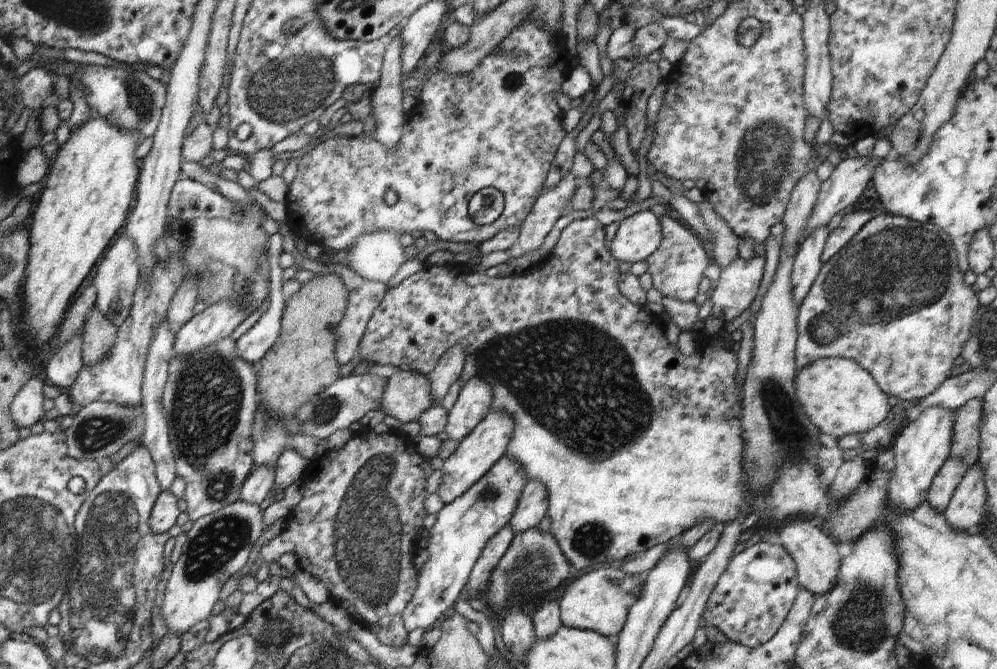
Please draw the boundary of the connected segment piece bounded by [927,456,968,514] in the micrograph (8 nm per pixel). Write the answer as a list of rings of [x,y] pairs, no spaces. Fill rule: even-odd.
[[[949,456],[944,461],[928,489],[927,501],[931,507],[943,514],[967,469],[967,464],[962,459]]]

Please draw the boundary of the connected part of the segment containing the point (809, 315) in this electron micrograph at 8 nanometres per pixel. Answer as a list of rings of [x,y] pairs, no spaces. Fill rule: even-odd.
[[[890,213],[877,215],[867,222],[832,258],[823,263],[816,280],[798,307],[798,336],[795,344],[795,359],[799,367],[805,367],[819,358],[838,357],[855,360],[866,372],[872,375],[884,394],[897,400],[922,400],[932,394],[948,377],[952,377],[954,360],[961,355],[962,347],[970,338],[974,315],[980,306],[977,292],[964,283],[957,265],[957,252],[950,235],[932,223],[919,223]]]

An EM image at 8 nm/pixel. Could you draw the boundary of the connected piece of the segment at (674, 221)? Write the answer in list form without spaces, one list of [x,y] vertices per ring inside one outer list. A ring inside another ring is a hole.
[[[674,214],[659,217],[662,231],[660,246],[645,261],[647,272],[652,277],[653,287],[663,297],[679,301],[694,301],[704,269],[713,262],[705,242],[699,238],[683,220]]]

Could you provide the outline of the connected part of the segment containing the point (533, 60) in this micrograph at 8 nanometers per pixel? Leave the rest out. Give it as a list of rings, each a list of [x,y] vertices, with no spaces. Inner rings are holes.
[[[529,19],[519,27],[516,27],[501,42],[500,46],[500,56],[492,54],[485,56],[481,60],[481,63],[478,63],[478,66],[470,72],[453,75],[448,71],[435,69],[425,80],[417,103],[406,115],[406,123],[402,127],[399,145],[394,150],[387,149],[376,140],[358,135],[329,139],[316,145],[303,155],[299,160],[294,182],[290,184],[288,194],[286,194],[286,224],[289,230],[306,243],[316,243],[329,253],[338,253],[340,250],[346,251],[361,234],[378,229],[393,230],[399,232],[401,235],[414,232],[414,230],[431,230],[442,241],[482,244],[486,240],[496,236],[500,230],[504,230],[509,226],[520,227],[540,195],[544,180],[546,180],[546,175],[548,174],[548,170],[550,170],[550,164],[552,164],[556,150],[565,136],[566,132],[560,124],[564,117],[564,112],[557,106],[554,92],[560,92],[564,79],[572,72],[571,60],[578,56],[571,55],[565,49],[564,35],[547,33],[541,28],[541,25],[535,22],[535,19]],[[388,190],[394,190],[398,195],[398,201],[393,206],[388,206],[384,201],[384,195]]]

